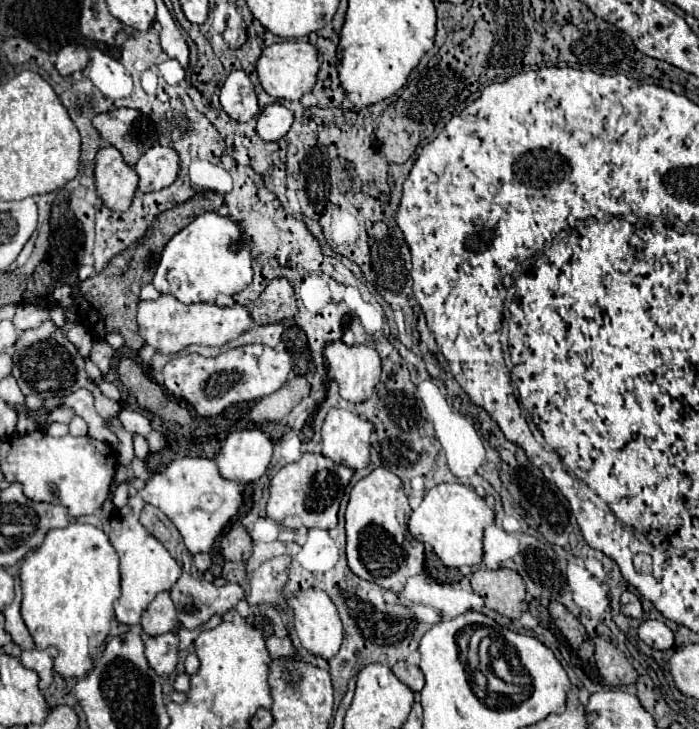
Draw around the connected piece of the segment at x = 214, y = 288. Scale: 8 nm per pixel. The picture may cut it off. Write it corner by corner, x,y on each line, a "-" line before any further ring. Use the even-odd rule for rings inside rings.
205,211
193,219
185,229
175,233
161,253
153,285
159,293
169,293
183,303
213,303
219,293
235,295
245,289
253,279
251,249
239,225
215,211

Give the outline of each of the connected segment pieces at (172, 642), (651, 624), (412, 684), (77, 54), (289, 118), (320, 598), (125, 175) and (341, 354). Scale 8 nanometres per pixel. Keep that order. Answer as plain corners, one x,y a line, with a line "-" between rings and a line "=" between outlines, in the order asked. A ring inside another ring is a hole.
169,631
155,637
145,637
145,657
157,675
169,675
177,667
179,635
=
643,621
639,627
639,637
653,649
671,649
675,643
673,631
663,621
=
399,661
393,665
393,673
411,689
411,691
421,691
425,685
425,675
417,665
409,665
407,661
=
69,45
58,51
55,67
61,75
71,75
73,71
83,71
89,65
89,51
83,45
=
283,103
267,105
257,119
257,133
265,141
281,139
293,123
293,111
289,111
=
309,589
307,593
295,595
293,601
289,599
289,603
293,605
293,611
295,611
295,631
297,631
297,637
299,637
301,645
309,653
313,653
317,657
323,657
327,661
331,657
335,657
339,647
341,647
341,641
343,641
343,625
341,625
337,607
331,601
331,597
325,591
=
101,147
95,161
95,183
97,183
99,197
111,211
127,211
133,203
133,197
139,185
139,175
131,165
123,161
121,151
117,151
115,147
=
331,341
325,347
325,361
343,399
361,403
375,393
375,385
381,377
381,357
375,347

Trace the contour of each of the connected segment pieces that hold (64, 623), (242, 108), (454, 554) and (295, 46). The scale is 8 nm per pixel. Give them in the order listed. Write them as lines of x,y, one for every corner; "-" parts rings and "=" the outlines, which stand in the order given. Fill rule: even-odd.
67,525
63,529
49,529
43,543
21,563
21,589
23,603
21,615
31,631
37,649
55,645
59,655
55,657
55,671
63,677
83,677
95,659
95,651
105,643
109,635
113,613
113,603
121,595
121,575
119,575
119,555
111,545
109,537
95,525
=
245,71
229,73
227,81
221,87
221,107
235,121
249,121
257,117
257,95
=
441,483
429,489
423,503
409,517
409,531
421,543
429,543
445,567
479,565
483,561
483,531
493,525
495,511
483,497
463,483
=
281,41
281,43
267,47
261,53
257,61
257,75
259,75
263,89
271,97
299,101
317,83
319,67
321,67
321,59
319,59
319,51
315,45
311,45
309,41

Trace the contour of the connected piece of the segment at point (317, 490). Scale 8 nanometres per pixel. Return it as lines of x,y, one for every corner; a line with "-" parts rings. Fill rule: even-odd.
305,453
297,463
289,463
285,467
281,467
277,471
277,475
271,479
271,487
269,487
269,503
267,503
267,515
273,519
273,521
279,521
281,525
285,527
291,527
291,529
299,529
299,527
319,527
319,529
333,529
337,525
337,511
339,511
339,503
343,499
343,493
345,493
345,487
349,485
353,477
353,469
345,467
345,465
339,465
331,459
327,459
325,455
321,453

